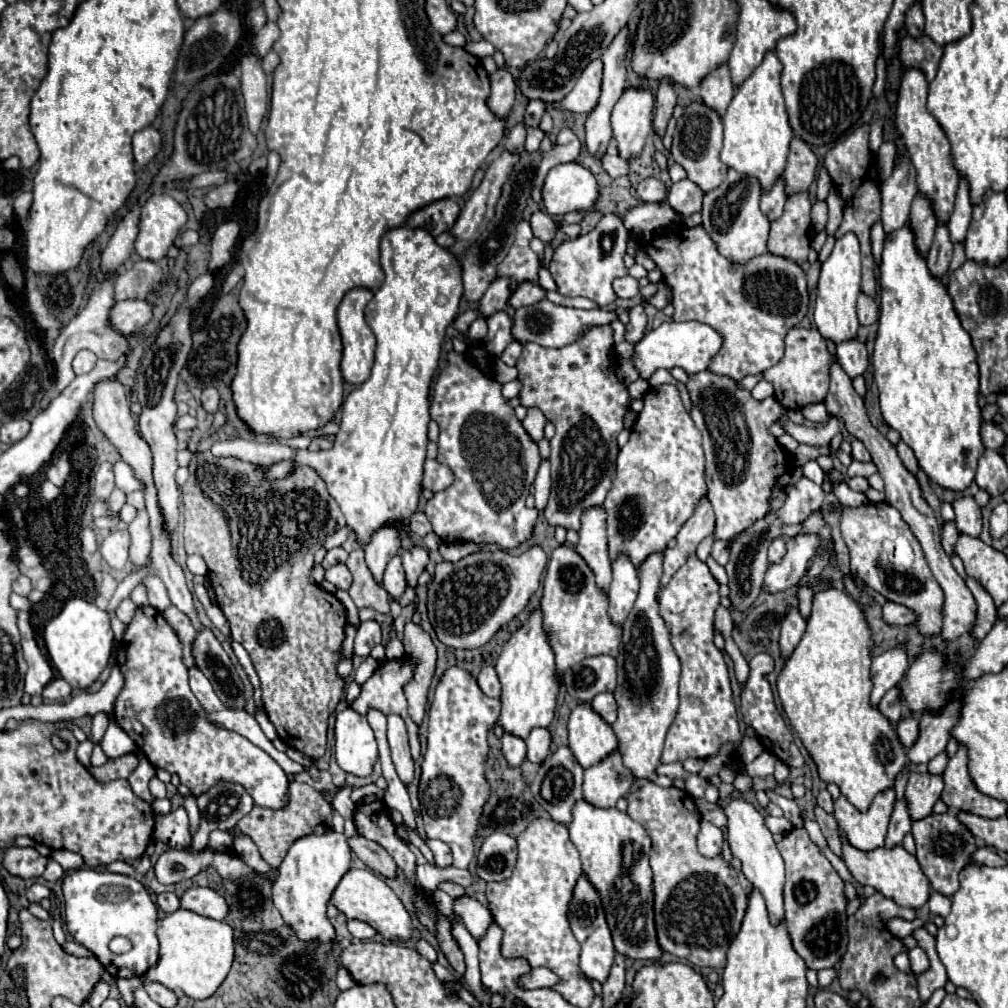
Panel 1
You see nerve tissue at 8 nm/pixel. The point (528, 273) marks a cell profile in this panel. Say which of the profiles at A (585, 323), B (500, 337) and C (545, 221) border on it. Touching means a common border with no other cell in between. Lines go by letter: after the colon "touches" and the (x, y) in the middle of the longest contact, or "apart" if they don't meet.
A: apart
B: apart
C: touches (530, 228)

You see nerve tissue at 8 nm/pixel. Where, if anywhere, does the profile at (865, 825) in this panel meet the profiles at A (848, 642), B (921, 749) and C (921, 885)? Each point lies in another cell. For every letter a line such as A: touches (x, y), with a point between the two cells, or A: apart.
A: touches (869, 805)
B: apart
C: touches (859, 848)

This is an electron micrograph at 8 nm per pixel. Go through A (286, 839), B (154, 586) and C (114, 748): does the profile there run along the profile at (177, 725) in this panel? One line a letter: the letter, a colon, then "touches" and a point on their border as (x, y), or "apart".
A: touches (280, 808)
B: touches (155, 608)
C: touches (125, 731)

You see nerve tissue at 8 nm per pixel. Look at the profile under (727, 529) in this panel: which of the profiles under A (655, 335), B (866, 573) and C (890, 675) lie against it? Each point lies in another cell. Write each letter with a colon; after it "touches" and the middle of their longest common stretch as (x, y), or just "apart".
A: touches (698, 372)
B: apart
C: apart

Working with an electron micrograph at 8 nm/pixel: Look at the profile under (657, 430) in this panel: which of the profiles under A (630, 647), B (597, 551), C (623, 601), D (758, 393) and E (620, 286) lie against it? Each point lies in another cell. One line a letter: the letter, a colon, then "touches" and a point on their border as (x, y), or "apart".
A: touches (647, 558)
B: touches (606, 534)
C: touches (628, 559)
D: apart
E: apart

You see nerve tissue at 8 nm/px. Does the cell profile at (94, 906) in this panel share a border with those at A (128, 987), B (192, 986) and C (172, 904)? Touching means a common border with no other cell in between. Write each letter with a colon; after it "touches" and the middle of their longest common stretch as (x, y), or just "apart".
A: touches (128, 977)
B: touches (158, 947)
C: touches (155, 902)

